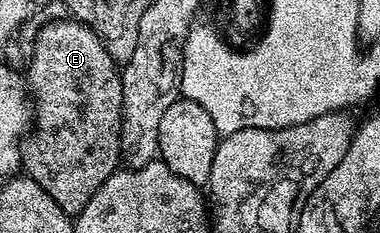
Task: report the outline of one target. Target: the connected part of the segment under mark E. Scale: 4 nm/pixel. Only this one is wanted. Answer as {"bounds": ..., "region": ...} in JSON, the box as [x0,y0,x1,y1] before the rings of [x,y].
{"bounds":[22,17,122,216],"region":[[[65,17],[59,22],[51,20],[45,23],[39,29],[42,31],[34,38],[34,51],[30,54],[30,74],[28,73],[28,90],[32,95],[34,115],[32,129],[22,139],[22,166],[29,178],[36,180],[36,184],[40,184],[40,188],[44,188],[44,192],[48,192],[48,196],[52,196],[52,200],[56,200],[56,204],[60,204],[63,212],[77,216],[88,204],[88,200],[92,200],[92,196],[104,184],[104,180],[111,178],[120,166],[122,158],[122,75],[119,63],[114,62],[112,56],[108,56],[100,36],[96,36],[94,29],[91,26],[85,26],[83,22],[77,21],[73,17]]]}

